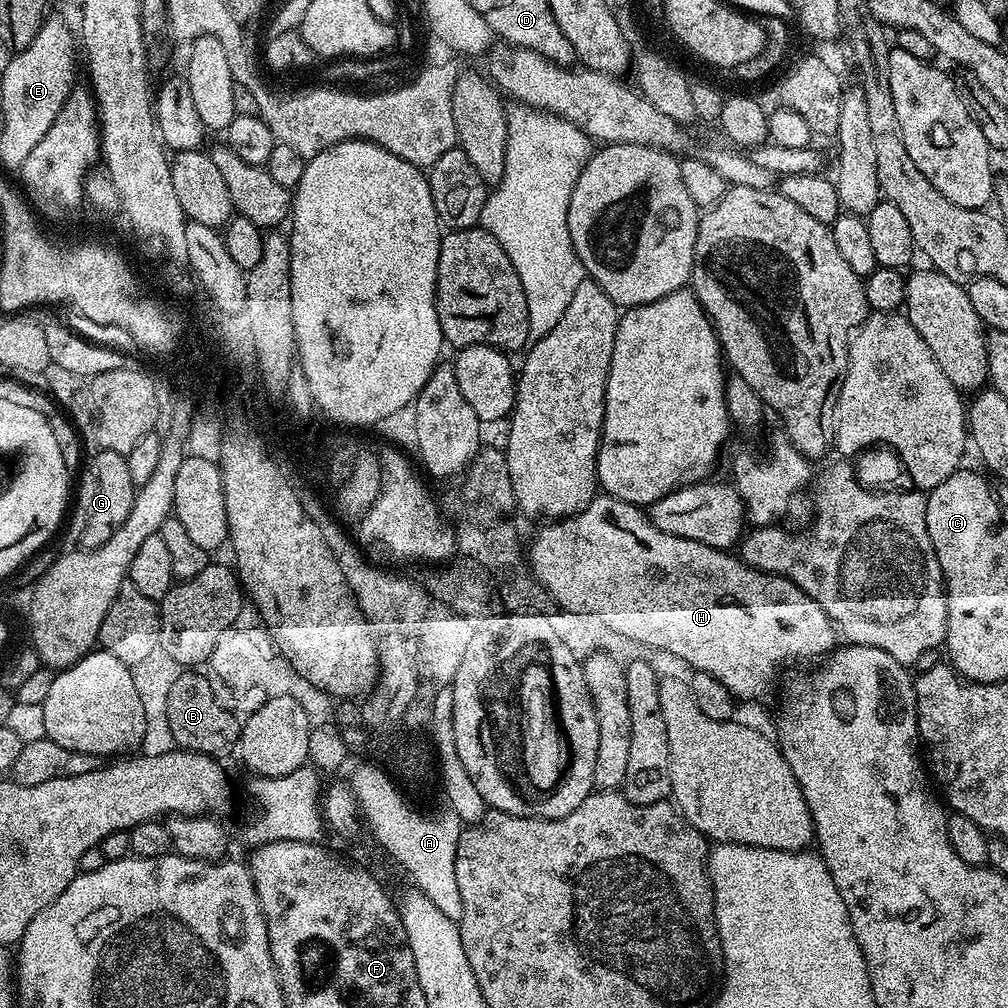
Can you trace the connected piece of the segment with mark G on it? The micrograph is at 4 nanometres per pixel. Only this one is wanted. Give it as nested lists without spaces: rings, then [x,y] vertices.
[[[103,450],[93,451],[93,456],[83,461],[82,471],[79,473],[80,485],[74,488],[74,503],[70,508],[70,519],[68,524],[68,536],[73,540],[75,547],[80,550],[97,548],[102,546],[126,522],[126,517],[130,515],[130,506],[134,506],[134,498],[138,487],[137,481],[130,478],[130,469],[126,467],[126,455],[123,452],[105,452]]]

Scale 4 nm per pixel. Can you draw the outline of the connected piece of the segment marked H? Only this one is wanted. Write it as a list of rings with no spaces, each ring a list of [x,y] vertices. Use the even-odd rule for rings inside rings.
[[[598,494],[592,499],[590,506],[586,506],[586,510],[573,516],[565,516],[563,520],[545,523],[545,525],[545,528],[537,530],[532,545],[529,548],[527,546],[526,560],[536,583],[557,605],[561,604],[559,607],[563,611],[584,613],[595,617],[609,633],[617,632],[618,635],[625,636],[636,644],[645,644],[646,647],[657,648],[668,656],[677,656],[678,659],[685,660],[689,664],[689,669],[714,674],[714,678],[718,678],[718,682],[722,682],[722,686],[726,686],[726,690],[730,690],[737,701],[766,699],[775,690],[776,683],[780,680],[780,671],[787,664],[804,664],[807,660],[823,661],[837,647],[838,629],[826,614],[826,610],[822,610],[822,606],[818,606],[814,598],[807,596],[791,580],[787,580],[784,576],[759,572],[758,569],[743,564],[735,555],[714,546],[706,546],[702,542],[666,534],[658,530],[658,526],[654,526],[651,515],[643,507],[607,494]]]

